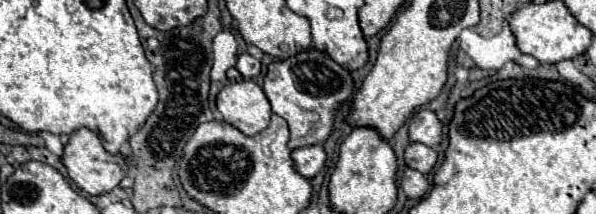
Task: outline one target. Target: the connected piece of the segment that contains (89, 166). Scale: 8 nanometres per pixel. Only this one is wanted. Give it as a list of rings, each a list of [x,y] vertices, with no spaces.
[[[80,128],[80,130],[70,134],[68,144],[64,146],[62,162],[64,162],[66,170],[68,170],[68,176],[76,182],[76,186],[80,190],[92,194],[92,196],[114,190],[120,184],[120,180],[124,178],[124,174],[128,172],[128,164],[122,164],[122,160],[118,156],[108,154],[102,148],[100,138],[92,130],[88,130],[88,128]]]

